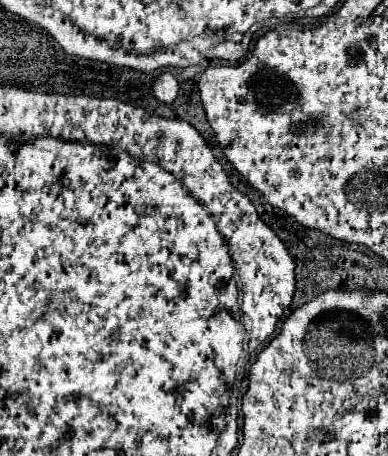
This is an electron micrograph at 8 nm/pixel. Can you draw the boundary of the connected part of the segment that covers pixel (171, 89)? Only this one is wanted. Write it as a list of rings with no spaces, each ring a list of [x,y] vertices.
[[[162,73],[152,85],[152,95],[162,103],[172,103],[178,95],[178,81],[174,79],[174,75]]]

